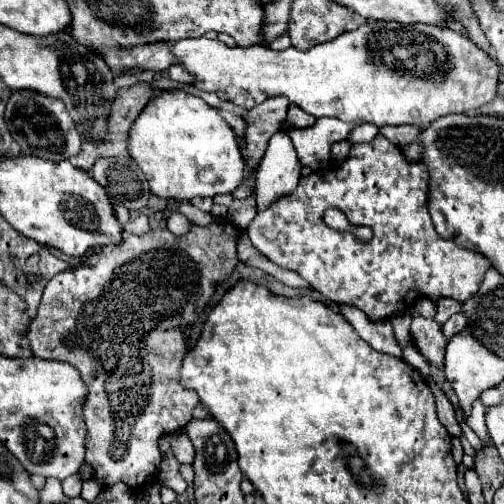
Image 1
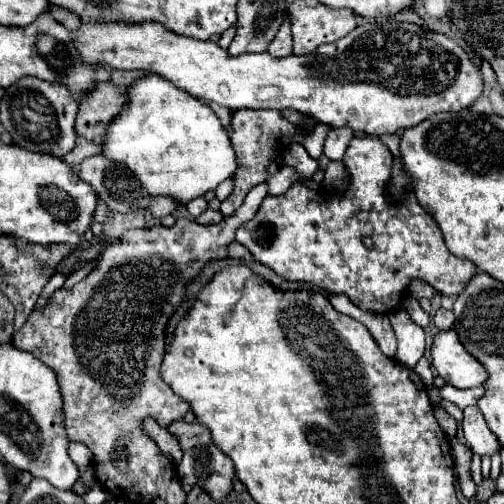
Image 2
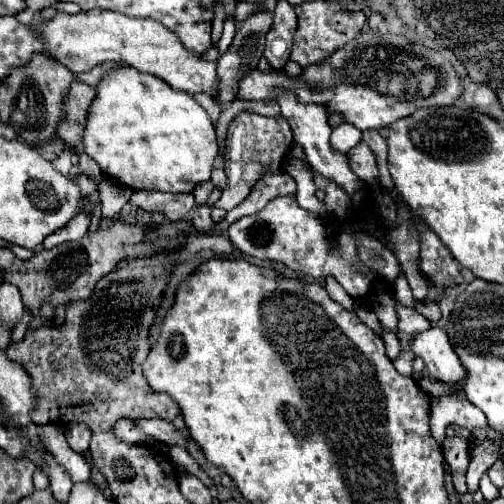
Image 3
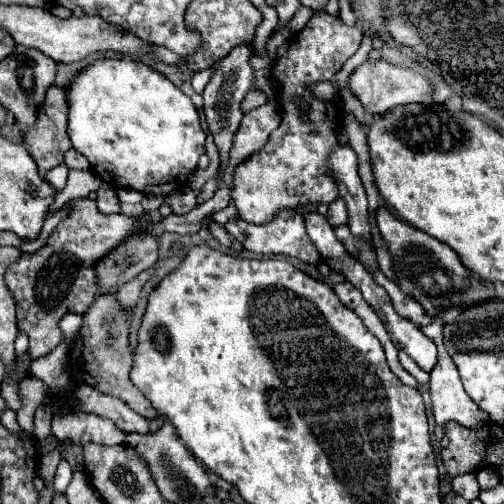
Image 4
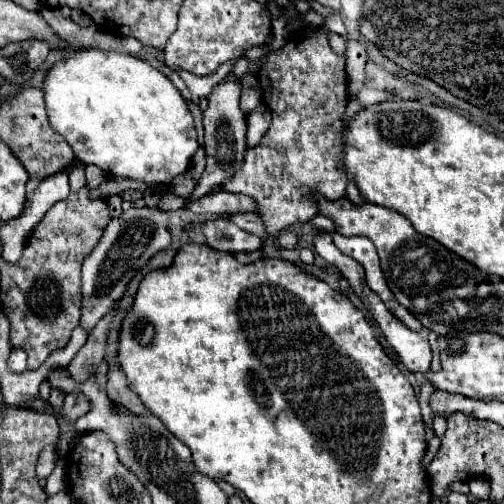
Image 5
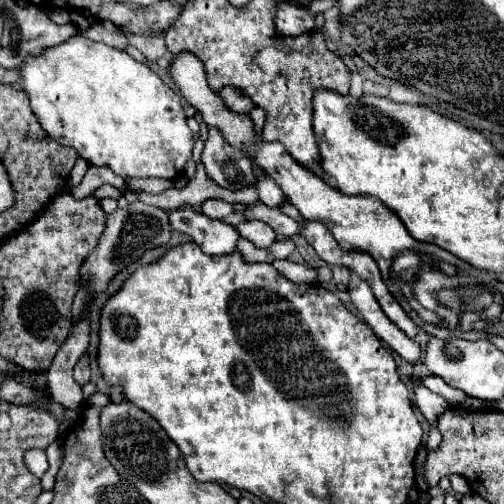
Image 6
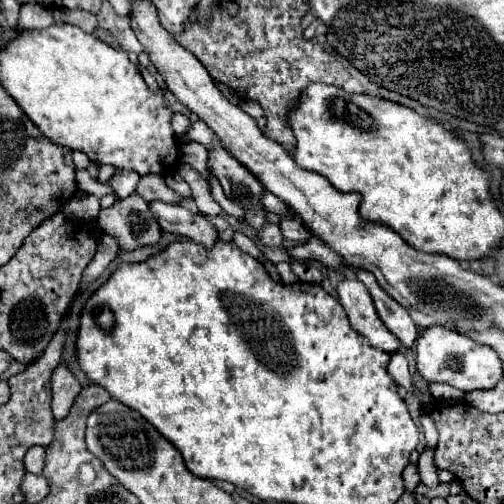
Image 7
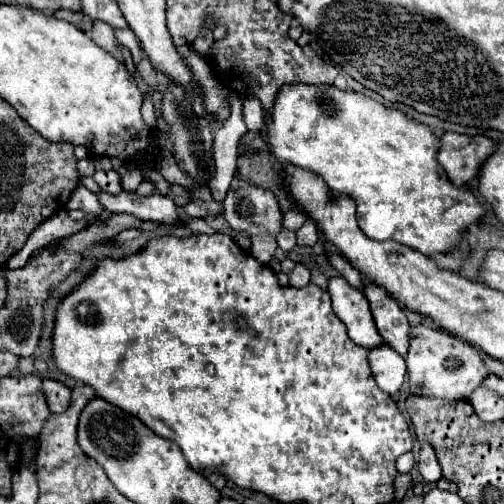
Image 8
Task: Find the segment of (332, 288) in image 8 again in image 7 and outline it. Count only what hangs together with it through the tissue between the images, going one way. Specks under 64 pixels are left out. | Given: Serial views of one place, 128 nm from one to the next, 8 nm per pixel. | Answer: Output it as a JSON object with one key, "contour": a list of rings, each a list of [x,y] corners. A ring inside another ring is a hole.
{"contour":[[[360,280],[338,282],[336,294],[338,294],[338,300],[348,314],[352,328],[360,336],[364,336],[372,344],[372,348],[380,348],[388,354],[396,352],[400,348],[398,338],[394,334],[390,334],[388,328],[378,318],[374,302],[372,302],[366,286]]]}

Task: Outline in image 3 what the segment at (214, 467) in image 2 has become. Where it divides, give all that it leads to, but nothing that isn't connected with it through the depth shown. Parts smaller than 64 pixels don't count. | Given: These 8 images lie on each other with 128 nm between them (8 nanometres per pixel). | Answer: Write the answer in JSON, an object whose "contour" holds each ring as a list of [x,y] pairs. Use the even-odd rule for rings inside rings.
{"contour":[[[140,418],[140,420],[132,420],[136,424],[136,428],[144,430],[148,436],[156,438],[158,442],[164,444],[180,444],[184,446],[184,440],[188,438],[186,430],[176,430],[170,422],[160,420],[160,418]]]}

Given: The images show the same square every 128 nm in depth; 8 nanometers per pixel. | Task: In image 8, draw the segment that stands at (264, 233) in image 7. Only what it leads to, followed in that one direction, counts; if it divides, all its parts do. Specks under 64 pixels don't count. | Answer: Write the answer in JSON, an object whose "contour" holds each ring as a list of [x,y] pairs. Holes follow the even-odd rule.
{"contour":[[[282,230],[278,234],[278,246],[286,252],[290,252],[294,246],[296,246],[296,234],[294,232],[288,232],[288,230]]]}

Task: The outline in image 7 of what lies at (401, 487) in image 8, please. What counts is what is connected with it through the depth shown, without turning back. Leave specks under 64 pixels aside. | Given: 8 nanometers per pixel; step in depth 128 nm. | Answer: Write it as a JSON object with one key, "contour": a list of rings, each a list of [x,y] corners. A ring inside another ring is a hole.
{"contour":[[[408,464],[406,470],[404,470],[404,474],[402,474],[402,478],[404,478],[404,488],[406,488],[406,492],[412,494],[414,488],[421,483],[417,464]]]}

